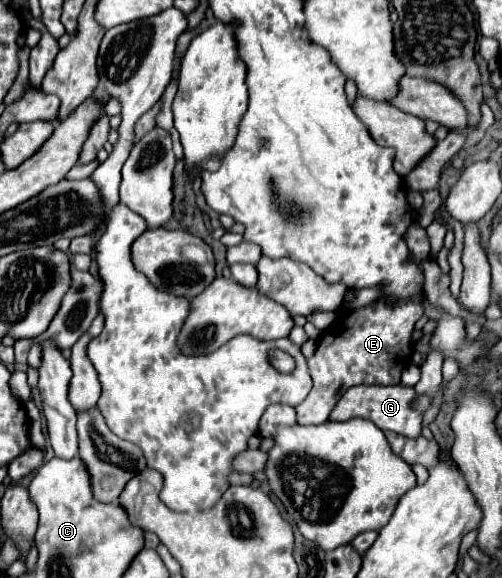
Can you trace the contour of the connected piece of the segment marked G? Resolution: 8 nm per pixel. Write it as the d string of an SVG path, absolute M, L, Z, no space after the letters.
M362 384L362 386L348 388L344 392L344 396L338 400L338 404L334 406L328 420L344 422L344 420L360 416L360 418L374 422L380 430L392 430L392 432L402 434L406 438L418 438L420 430L422 430L424 414L412 406L416 402L416 398L418 398L418 394L412 386L402 386L402 384L396 384L396 386L380 386L380 384L366 386L366 384Z

